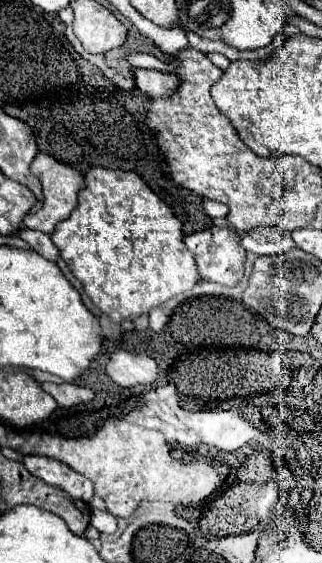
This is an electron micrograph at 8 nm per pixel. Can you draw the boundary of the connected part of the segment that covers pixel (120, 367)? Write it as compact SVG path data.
M116 351L112 353L106 373L110 379L122 387L132 387L132 385L146 385L152 383L158 377L158 365L152 357L148 355L136 355L130 351Z

